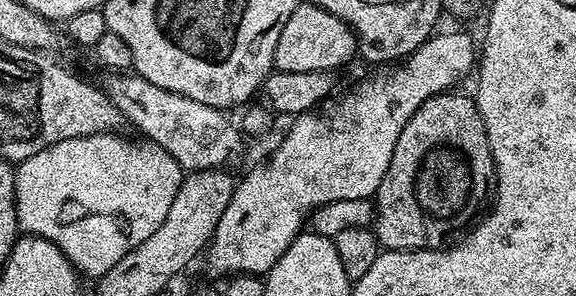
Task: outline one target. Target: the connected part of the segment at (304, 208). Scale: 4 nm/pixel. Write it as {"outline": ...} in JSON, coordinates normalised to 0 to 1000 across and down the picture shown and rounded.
{"outline":[[[764,108],[748,118],[694,223],[677,226],[682,230],[677,243],[661,243],[642,270],[627,270],[608,311],[595,314],[592,328],[587,321],[576,345],[566,348],[566,382],[552,375],[549,385],[524,385],[503,416],[509,422],[497,439],[481,503],[455,554],[443,557],[427,588],[420,622],[417,611],[406,632],[401,682],[394,682],[394,709],[387,709],[380,764],[373,764],[359,868],[363,865],[365,899],[380,929],[411,919],[405,926],[458,936],[477,899],[477,885],[491,872],[498,831],[505,831],[505,818],[512,818],[512,804],[531,767],[533,736],[542,733],[559,689],[639,676],[653,652],[658,615],[665,615],[665,588],[672,588],[686,480],[693,453],[700,453],[700,426],[707,426],[714,385],[720,385],[720,372],[727,372],[741,331],[760,324],[793,291],[813,243],[816,253],[823,226],[825,135],[821,149],[819,128],[807,108],[762,115]]]}

